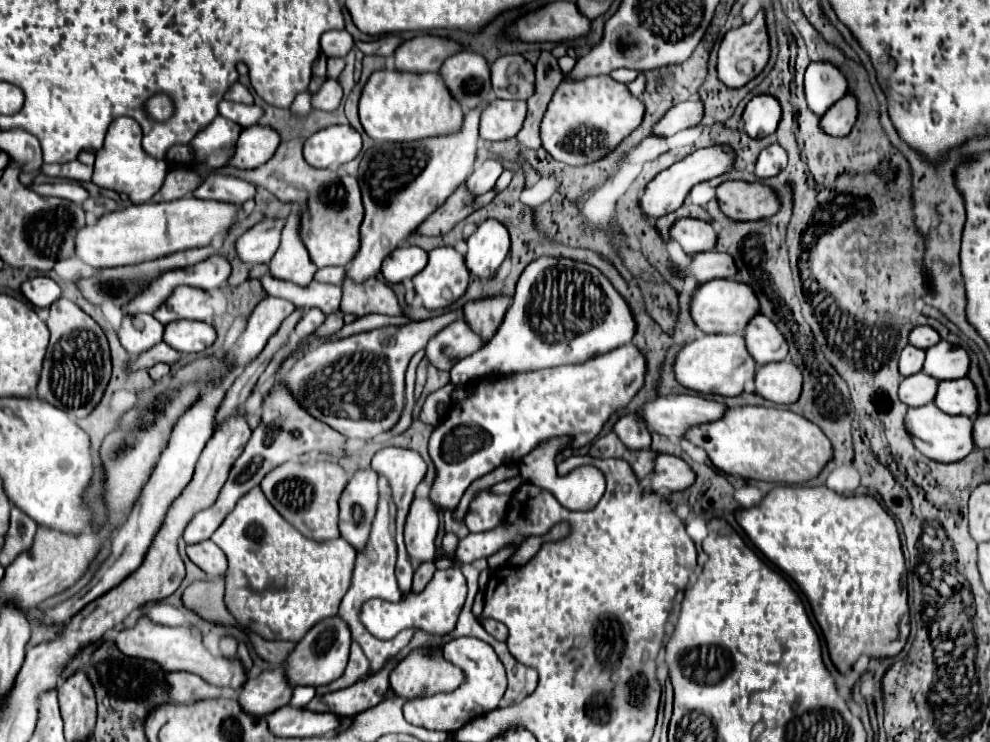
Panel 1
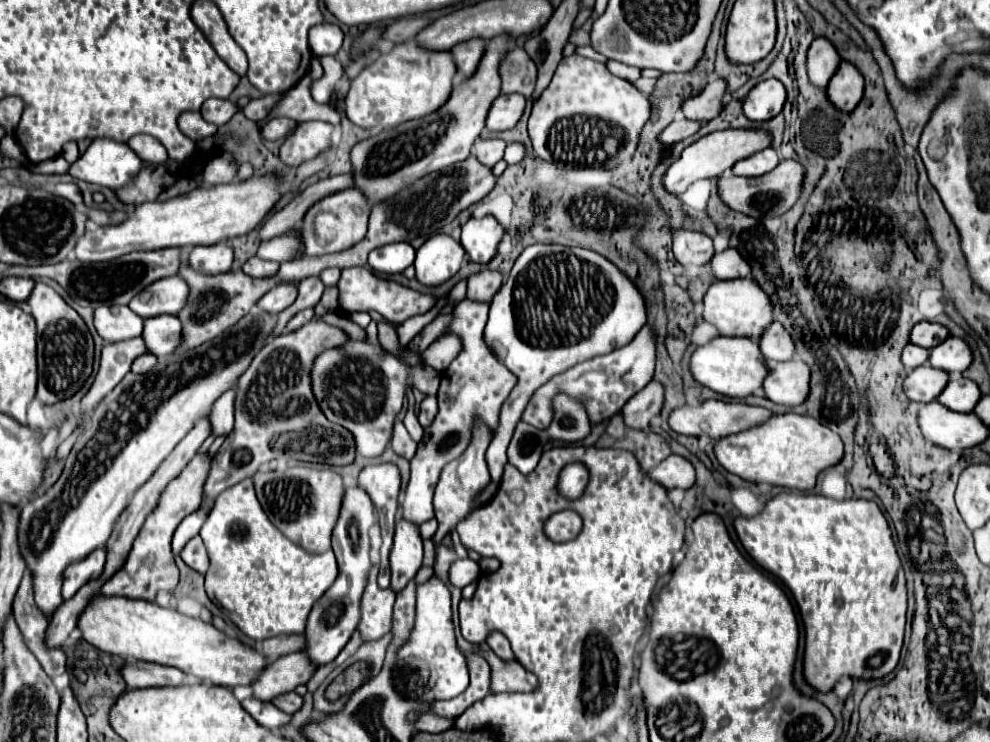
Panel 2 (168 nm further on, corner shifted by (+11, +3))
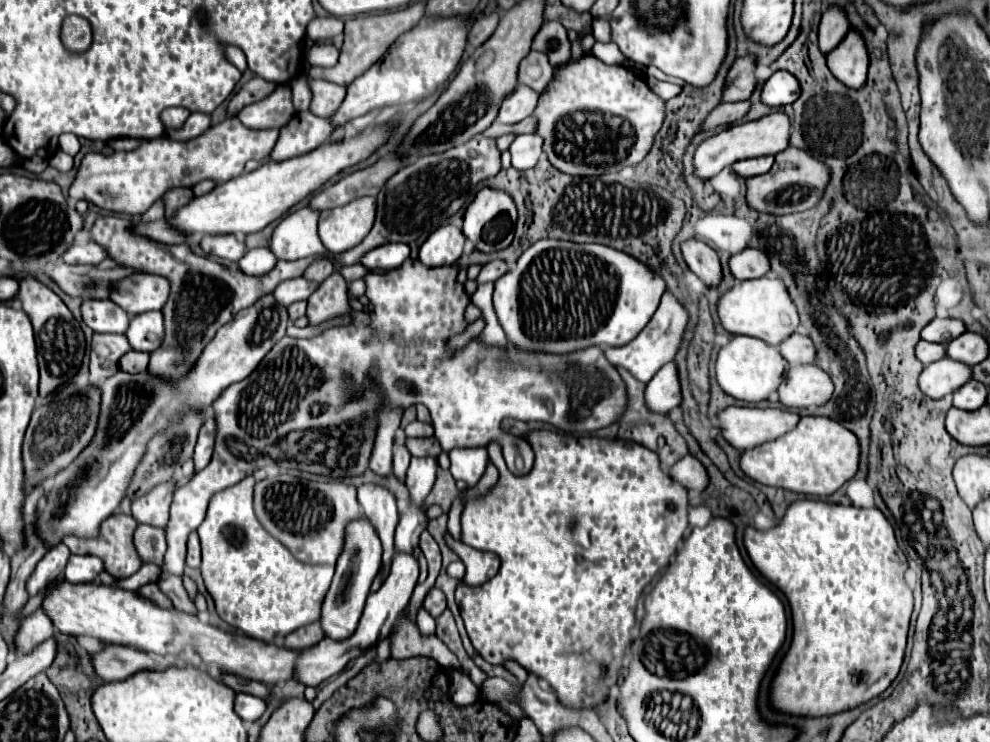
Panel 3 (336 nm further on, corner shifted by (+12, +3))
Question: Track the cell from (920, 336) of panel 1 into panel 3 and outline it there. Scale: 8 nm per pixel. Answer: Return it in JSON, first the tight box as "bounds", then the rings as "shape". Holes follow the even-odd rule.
{"bounds":[922,318,966,344],"shape":[[[934,318],[924,330],[922,330],[922,340],[928,342],[940,342],[948,344],[950,340],[958,338],[960,334],[966,332],[966,324],[956,318]]]}

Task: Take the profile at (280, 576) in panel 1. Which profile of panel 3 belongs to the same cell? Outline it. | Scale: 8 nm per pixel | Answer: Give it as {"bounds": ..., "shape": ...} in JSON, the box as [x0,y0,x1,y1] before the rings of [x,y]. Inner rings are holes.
{"bounds":[198,476,334,642],"shape":[[[246,476],[240,480],[236,486],[230,486],[226,490],[220,490],[212,496],[208,514],[204,522],[198,528],[200,542],[202,542],[202,578],[206,584],[206,590],[210,592],[218,616],[230,624],[242,630],[244,634],[272,642],[276,636],[286,636],[294,632],[300,626],[312,624],[320,620],[320,608],[324,602],[324,596],[330,588],[334,568],[332,566],[308,566],[298,562],[290,550],[280,544],[276,538],[272,538],[262,524],[258,522],[254,508],[252,508],[252,488],[254,488],[254,478]]]}

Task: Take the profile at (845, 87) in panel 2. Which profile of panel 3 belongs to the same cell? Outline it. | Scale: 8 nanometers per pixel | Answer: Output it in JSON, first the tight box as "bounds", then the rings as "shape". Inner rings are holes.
{"bounds":[826,28,868,88],"shape":[[[856,28],[844,36],[836,50],[826,54],[828,68],[848,88],[860,88],[866,82],[868,50],[862,34]]]}

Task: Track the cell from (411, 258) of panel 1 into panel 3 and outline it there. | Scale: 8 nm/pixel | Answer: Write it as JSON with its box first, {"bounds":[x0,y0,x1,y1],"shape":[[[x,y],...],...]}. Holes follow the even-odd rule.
{"bounds":[362,244,410,270],"shape":[[[382,244],[362,256],[362,266],[368,270],[392,270],[402,266],[402,262],[410,256],[410,248],[406,244]]]}

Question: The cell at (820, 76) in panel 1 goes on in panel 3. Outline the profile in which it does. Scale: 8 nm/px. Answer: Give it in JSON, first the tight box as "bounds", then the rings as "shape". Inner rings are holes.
{"bounds":[818,6,850,54],"shape":[[[830,6],[822,14],[822,22],[820,22],[820,36],[818,36],[820,38],[820,50],[824,54],[834,50],[838,46],[838,42],[842,42],[842,38],[846,36],[848,28],[850,28],[850,22],[848,22],[844,8]]]}

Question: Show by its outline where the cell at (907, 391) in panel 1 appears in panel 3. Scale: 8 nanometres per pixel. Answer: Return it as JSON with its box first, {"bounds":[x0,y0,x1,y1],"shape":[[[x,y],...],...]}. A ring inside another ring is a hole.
{"bounds":[920,358,972,398],"shape":[[[942,358],[924,368],[924,372],[920,374],[920,388],[930,398],[944,398],[966,384],[966,380],[972,380],[970,366]]]}

